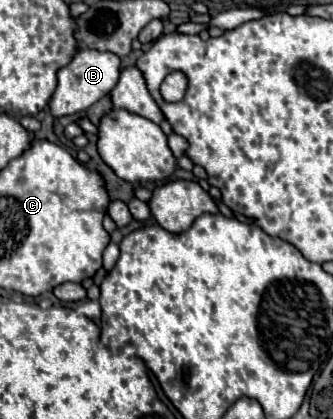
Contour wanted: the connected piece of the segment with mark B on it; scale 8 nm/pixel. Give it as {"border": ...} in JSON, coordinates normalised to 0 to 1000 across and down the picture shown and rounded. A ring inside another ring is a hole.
{"border":[[[234,117],[204,155],[174,165],[174,208],[150,236],[156,279],[240,274],[276,246],[324,227],[360,184],[360,136],[342,126],[306,126],[288,117]]]}

